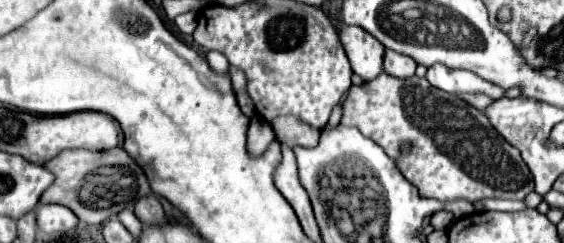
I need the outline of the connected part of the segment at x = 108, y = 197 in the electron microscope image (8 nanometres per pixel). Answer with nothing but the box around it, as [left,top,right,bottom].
[42,146,154,224]

